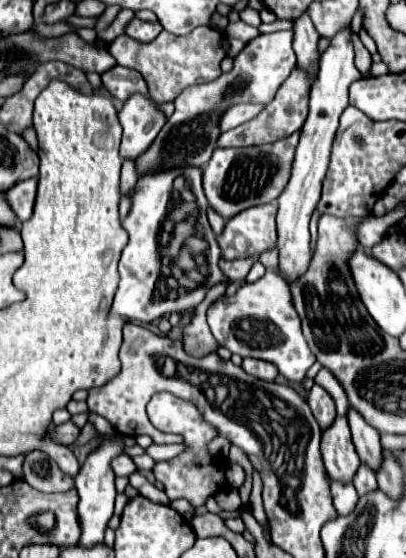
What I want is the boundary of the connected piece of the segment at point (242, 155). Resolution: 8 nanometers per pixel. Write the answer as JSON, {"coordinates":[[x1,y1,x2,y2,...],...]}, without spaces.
{"coordinates":[[298,133,266,145,216,149,206,167,202,167,202,183,210,207,224,219,230,219,242,209,276,201,290,179,296,143]]}

